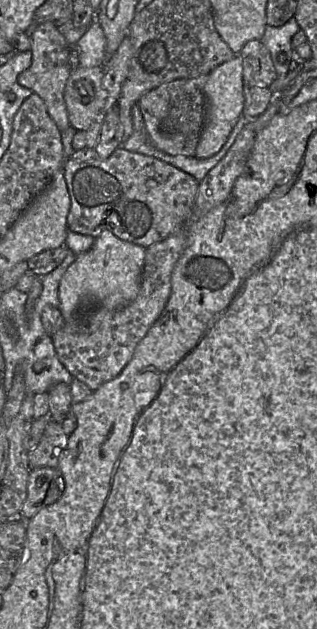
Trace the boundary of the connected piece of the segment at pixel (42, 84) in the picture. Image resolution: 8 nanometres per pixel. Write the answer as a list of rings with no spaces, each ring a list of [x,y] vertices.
[[[52,22],[34,24],[29,36],[31,40],[30,51],[32,52],[31,65],[19,74],[18,84],[42,98],[48,115],[61,132],[70,126],[64,102],[64,89],[72,70],[70,64],[71,46],[59,31],[58,26]]]

